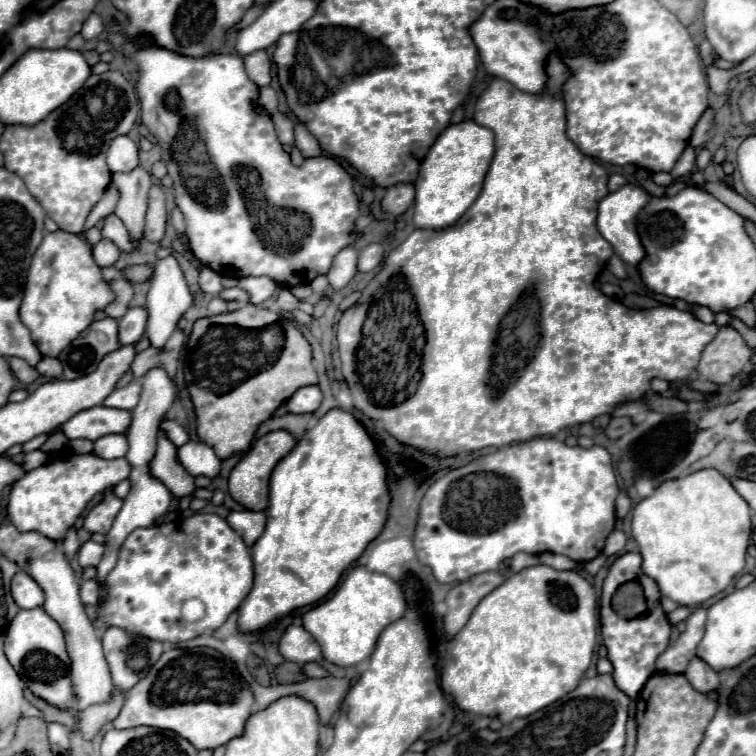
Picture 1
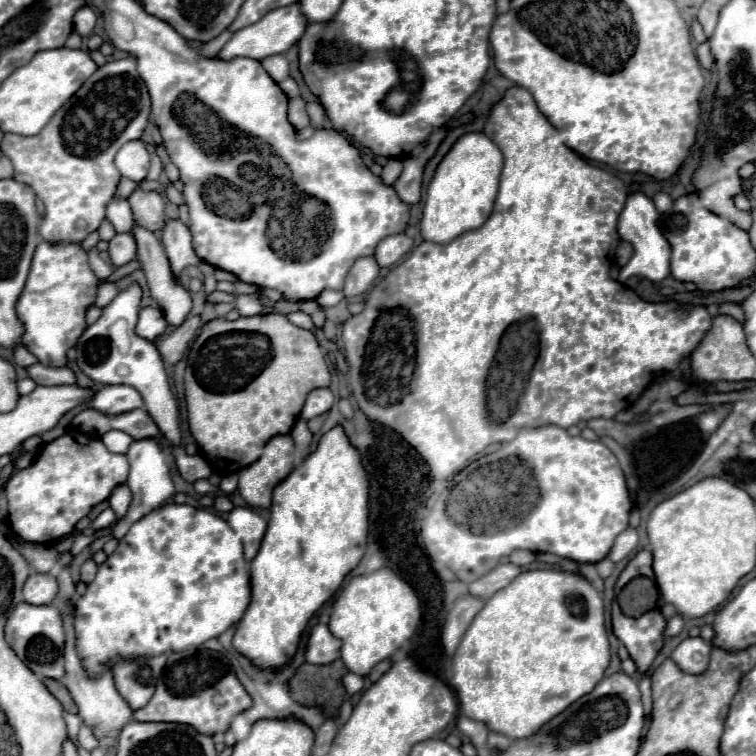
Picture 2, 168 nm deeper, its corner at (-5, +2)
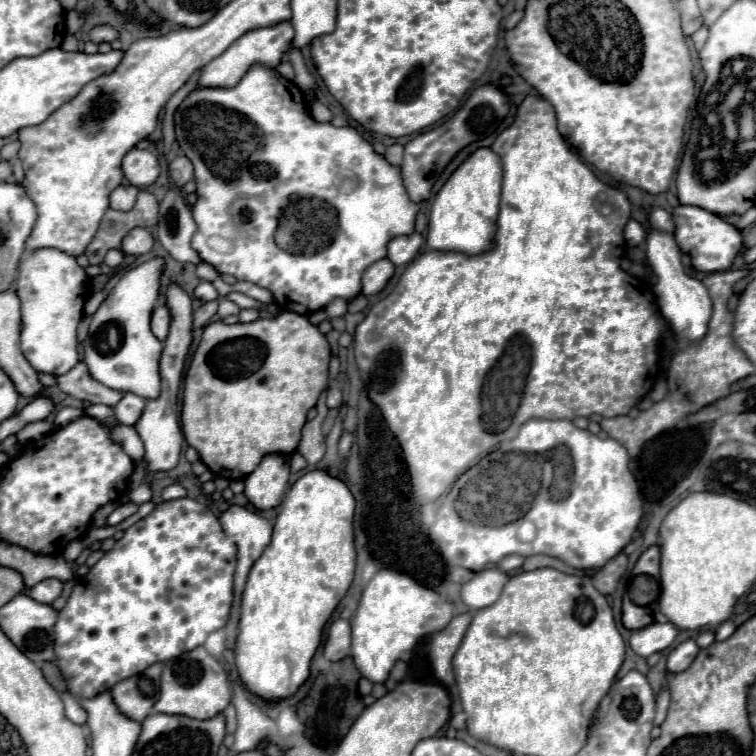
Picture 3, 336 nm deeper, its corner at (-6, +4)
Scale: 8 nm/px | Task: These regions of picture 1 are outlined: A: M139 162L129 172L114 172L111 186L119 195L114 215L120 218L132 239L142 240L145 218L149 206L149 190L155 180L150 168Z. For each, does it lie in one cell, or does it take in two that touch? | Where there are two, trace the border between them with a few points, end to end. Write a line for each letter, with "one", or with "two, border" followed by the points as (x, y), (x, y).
A: one

